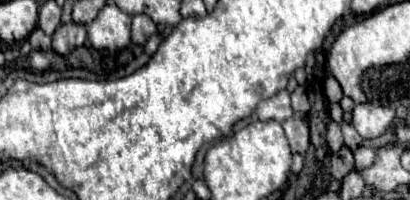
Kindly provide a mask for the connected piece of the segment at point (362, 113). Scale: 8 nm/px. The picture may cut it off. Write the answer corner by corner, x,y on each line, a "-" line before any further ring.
356,105
352,111
352,125
362,137
378,137
384,129
392,127
394,115
394,109
380,105

